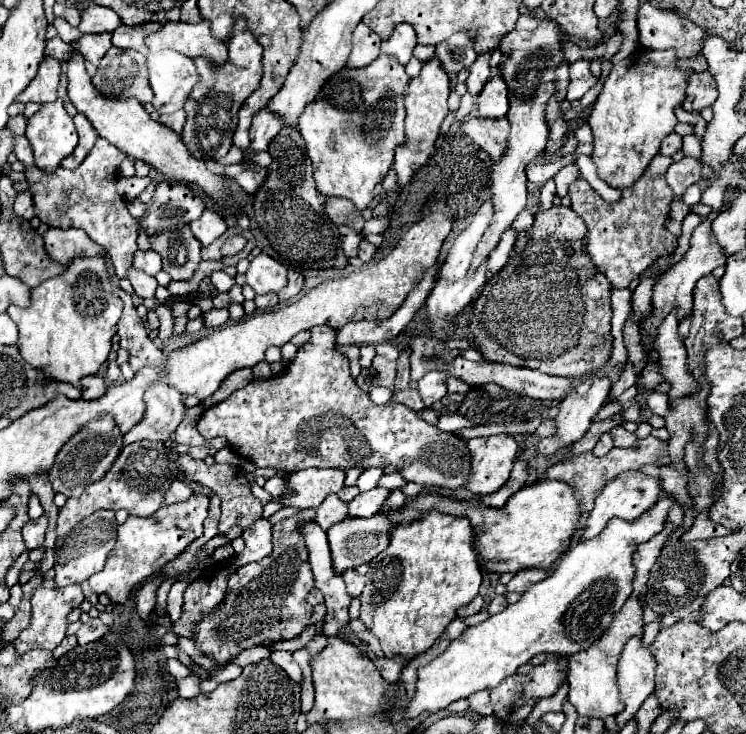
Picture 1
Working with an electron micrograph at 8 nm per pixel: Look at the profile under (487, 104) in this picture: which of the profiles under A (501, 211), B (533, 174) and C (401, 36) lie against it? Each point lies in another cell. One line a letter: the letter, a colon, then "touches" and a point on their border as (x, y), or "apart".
A: touches (507, 90)
B: apart
C: apart

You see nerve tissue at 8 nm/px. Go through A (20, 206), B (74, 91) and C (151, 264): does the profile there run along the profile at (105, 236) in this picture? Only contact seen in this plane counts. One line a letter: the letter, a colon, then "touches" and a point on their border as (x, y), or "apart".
A: touches (32, 202)
B: touches (113, 144)
C: touches (132, 257)

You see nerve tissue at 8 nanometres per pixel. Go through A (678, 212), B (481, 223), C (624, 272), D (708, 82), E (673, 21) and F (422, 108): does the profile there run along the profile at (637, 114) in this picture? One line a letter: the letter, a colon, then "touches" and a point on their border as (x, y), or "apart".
A: apart
B: apart
C: touches (643, 172)
D: touches (685, 90)
E: touches (661, 49)
F: apart

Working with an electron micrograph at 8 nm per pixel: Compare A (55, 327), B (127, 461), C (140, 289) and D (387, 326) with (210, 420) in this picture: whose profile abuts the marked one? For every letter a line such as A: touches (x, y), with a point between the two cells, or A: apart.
A: apart
B: apart
C: apart
D: touches (335, 337)

